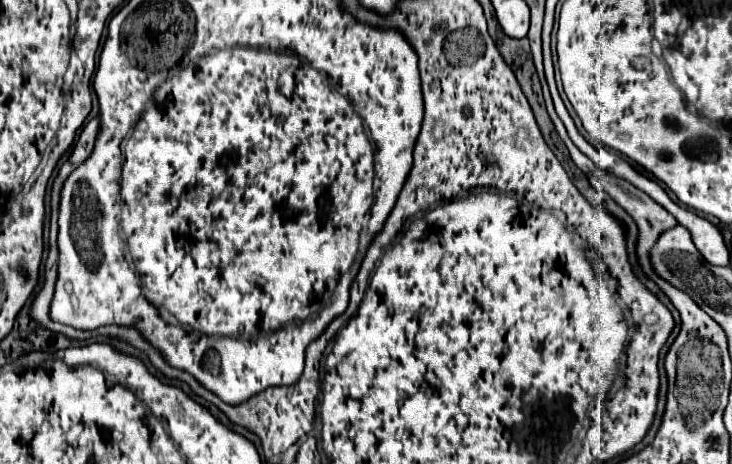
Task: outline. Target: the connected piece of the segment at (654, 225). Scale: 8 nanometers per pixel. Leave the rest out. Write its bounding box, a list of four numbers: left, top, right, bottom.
[555,121,677,273]

